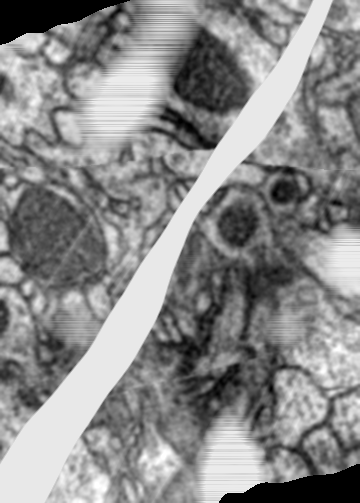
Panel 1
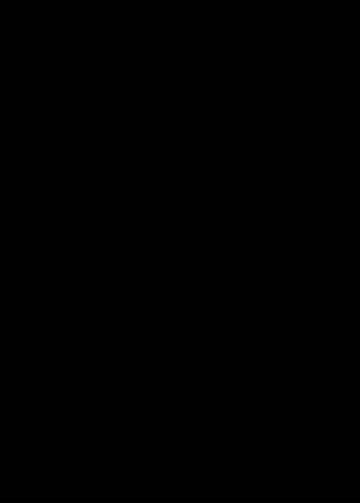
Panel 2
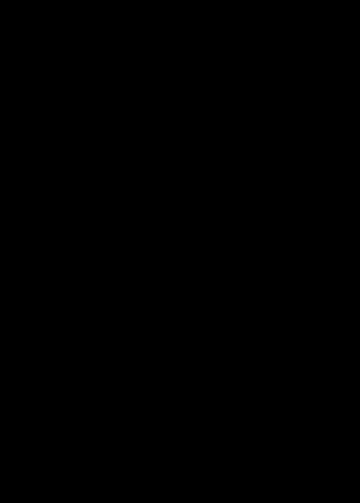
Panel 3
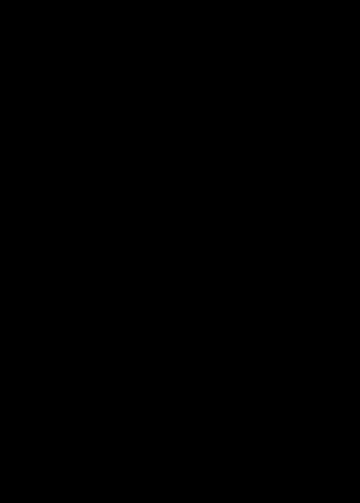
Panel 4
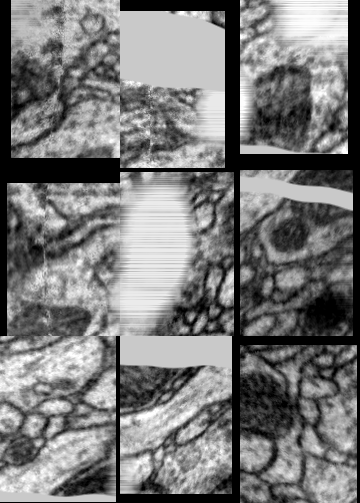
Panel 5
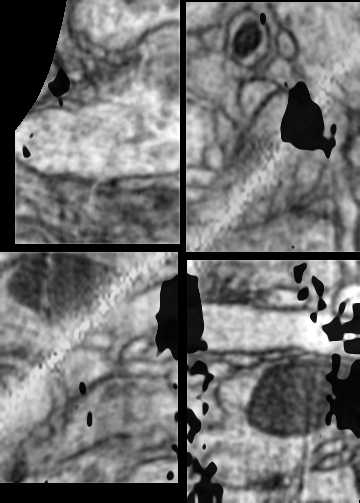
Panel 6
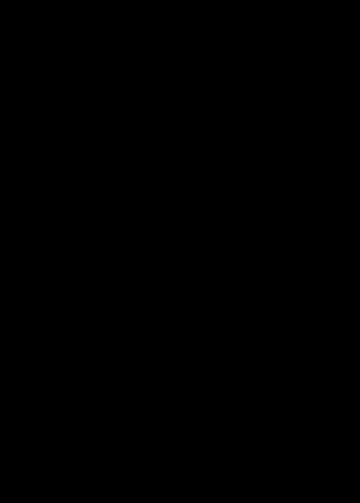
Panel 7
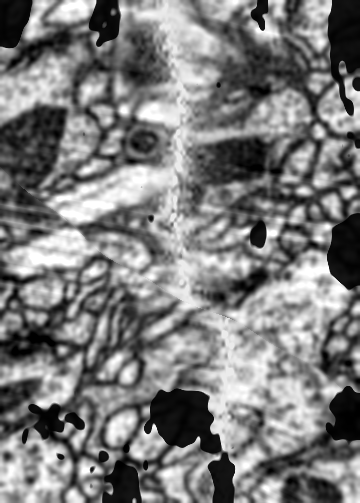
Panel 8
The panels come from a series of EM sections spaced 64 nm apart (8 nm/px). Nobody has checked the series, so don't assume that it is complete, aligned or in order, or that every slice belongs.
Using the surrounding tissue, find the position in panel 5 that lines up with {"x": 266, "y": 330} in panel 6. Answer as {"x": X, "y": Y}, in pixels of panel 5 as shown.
{"x": 195, "y": 394}

